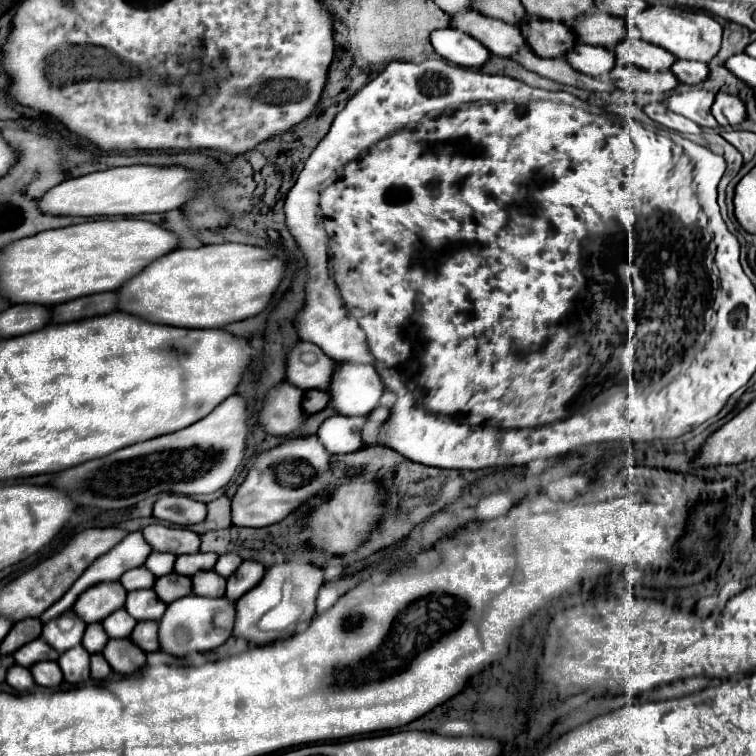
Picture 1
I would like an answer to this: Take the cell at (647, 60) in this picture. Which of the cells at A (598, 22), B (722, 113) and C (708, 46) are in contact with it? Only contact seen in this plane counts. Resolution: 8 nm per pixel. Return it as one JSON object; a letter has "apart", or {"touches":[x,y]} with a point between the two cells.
{"A":{"touches":[622,41]},"B":"apart","C":{"touches":[660,46]}}

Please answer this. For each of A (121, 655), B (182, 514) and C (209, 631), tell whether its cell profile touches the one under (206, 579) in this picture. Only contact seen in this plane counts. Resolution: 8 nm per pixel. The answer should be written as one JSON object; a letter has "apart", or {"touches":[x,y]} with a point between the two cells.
{"A":"apart","B":"apart","C":{"touches":[207,595]}}

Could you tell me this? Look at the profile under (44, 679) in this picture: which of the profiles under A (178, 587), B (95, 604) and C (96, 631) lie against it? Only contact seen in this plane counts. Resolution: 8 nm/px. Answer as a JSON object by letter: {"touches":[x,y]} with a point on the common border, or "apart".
{"A":"apart","B":"apart","C":"apart"}

